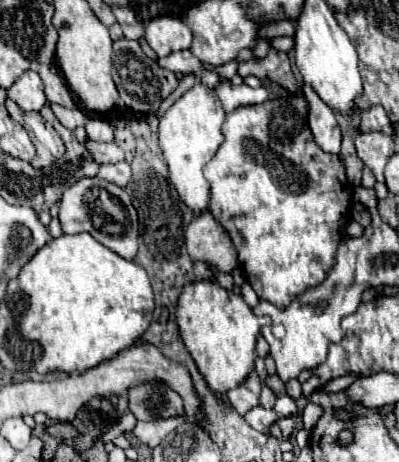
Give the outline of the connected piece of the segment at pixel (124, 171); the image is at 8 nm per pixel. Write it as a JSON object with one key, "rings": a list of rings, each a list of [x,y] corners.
{"rings":[[[114,162],[114,164],[100,164],[100,170],[96,174],[96,178],[108,180],[112,184],[118,186],[126,186],[130,180],[130,164],[128,162]]]}

